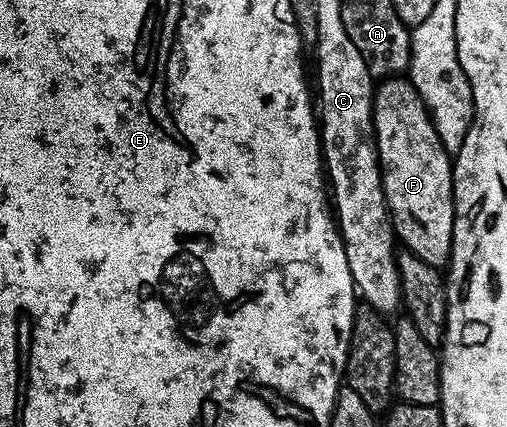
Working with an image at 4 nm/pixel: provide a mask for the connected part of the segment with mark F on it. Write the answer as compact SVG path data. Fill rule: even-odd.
M410 78L384 79L375 87L373 125L383 192L396 240L421 261L446 268L455 220L455 197L451 193L453 159L441 145L427 106Z

